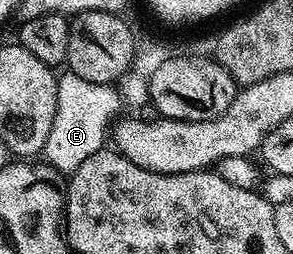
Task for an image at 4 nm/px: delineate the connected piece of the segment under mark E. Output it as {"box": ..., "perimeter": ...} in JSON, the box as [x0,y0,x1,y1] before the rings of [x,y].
{"box":[42,71,124,175],"perimeter":[[[71,71],[64,73],[57,78],[56,117],[42,155],[56,170],[69,175],[94,153],[103,150],[104,139],[112,125],[110,121],[124,102],[121,92],[111,84],[85,81]]]}

